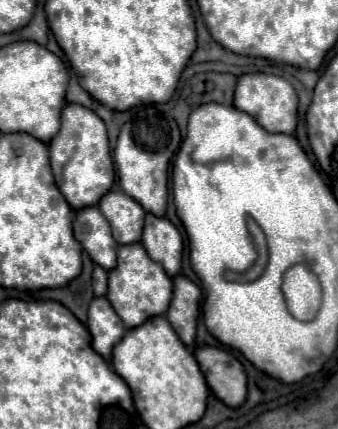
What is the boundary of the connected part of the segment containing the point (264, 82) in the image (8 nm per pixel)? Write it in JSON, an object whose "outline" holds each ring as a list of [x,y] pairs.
{"outline":[[[248,73],[242,75],[234,89],[234,107],[252,115],[260,127],[264,127],[268,133],[294,133],[296,129],[296,117],[298,117],[298,97],[294,87],[284,79],[276,75],[266,73]]]}

